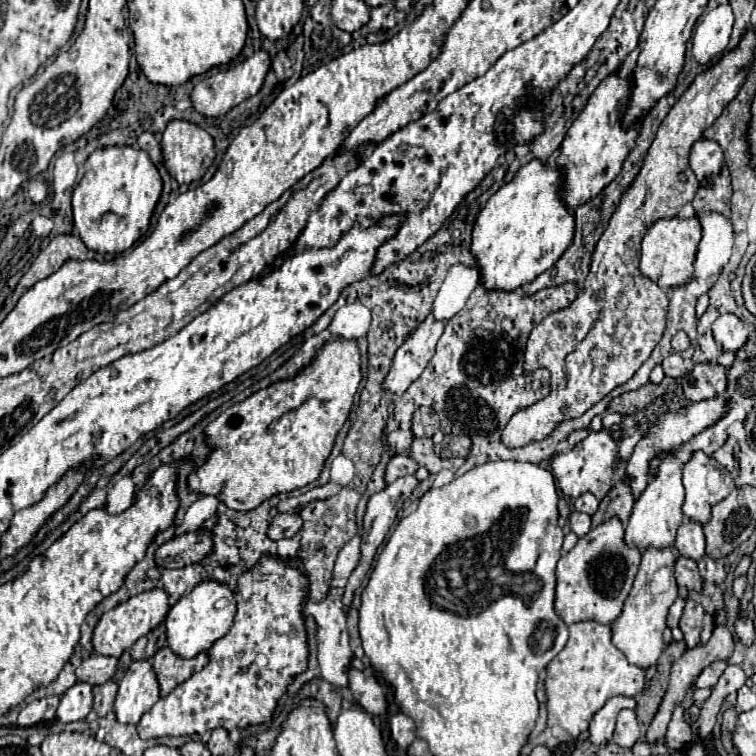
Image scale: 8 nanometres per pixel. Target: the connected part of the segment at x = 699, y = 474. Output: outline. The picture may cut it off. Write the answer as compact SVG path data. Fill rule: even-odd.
M700 451L686 463L682 477L686 487L682 511L686 517L700 523L706 523L710 519L710 507L734 489L730 471Z

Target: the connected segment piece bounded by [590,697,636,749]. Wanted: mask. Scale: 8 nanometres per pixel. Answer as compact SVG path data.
M612 697L590 721L590 743L594 747L604 747L614 733L614 725L616 725L616 715L620 709L634 709L636 701L630 697Z

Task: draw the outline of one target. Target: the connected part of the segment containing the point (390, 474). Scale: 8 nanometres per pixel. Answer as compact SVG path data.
M398 453L386 465L386 475L384 475L386 483L392 483L392 481L396 481L398 477L404 477L404 475L414 475L416 469L418 469L418 463L410 455Z

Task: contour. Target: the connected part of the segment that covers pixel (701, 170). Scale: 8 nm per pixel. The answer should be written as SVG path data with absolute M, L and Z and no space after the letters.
M698 139L690 149L690 167L700 185L708 185L716 173L726 165L722 147L712 139Z

